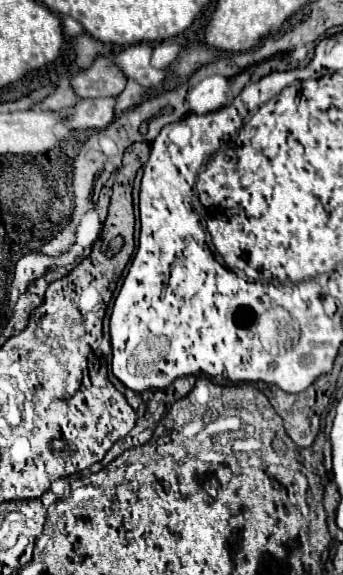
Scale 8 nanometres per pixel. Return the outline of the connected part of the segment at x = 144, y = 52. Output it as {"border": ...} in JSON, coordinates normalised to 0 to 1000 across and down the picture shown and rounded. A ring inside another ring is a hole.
{"border":[[[408,75],[408,78],[385,78],[367,82],[362,89],[350,89],[344,96],[332,96],[338,113],[379,134],[397,137],[402,144],[420,144],[426,151],[437,148],[461,148],[484,137],[490,123],[478,120],[455,120],[437,113],[437,99],[443,99],[443,75]]]}

